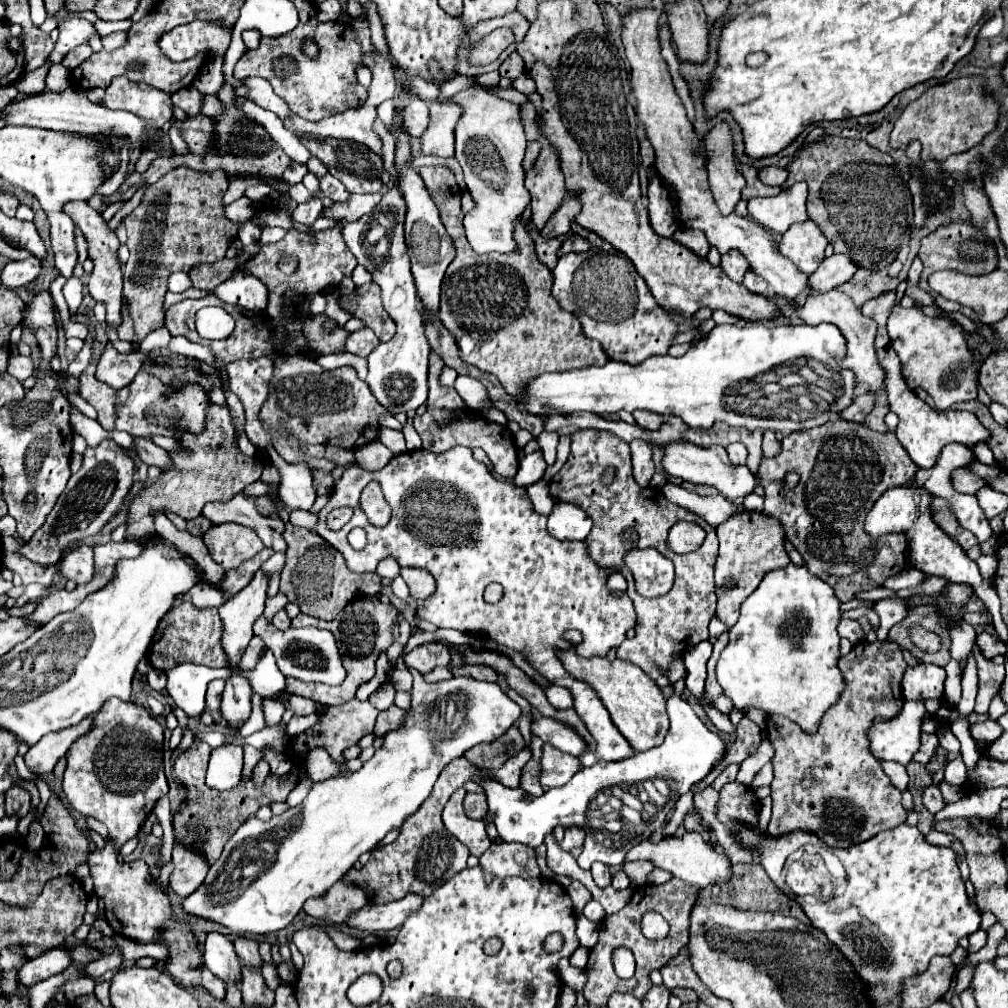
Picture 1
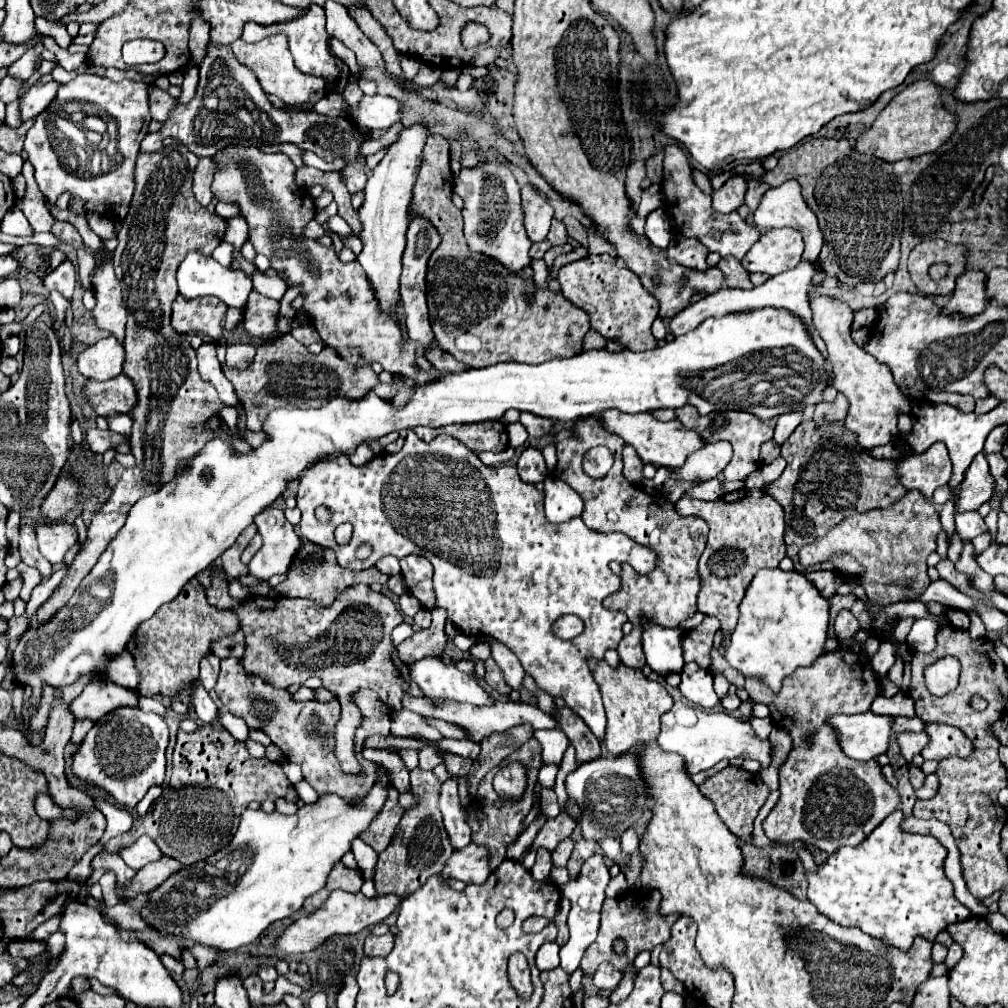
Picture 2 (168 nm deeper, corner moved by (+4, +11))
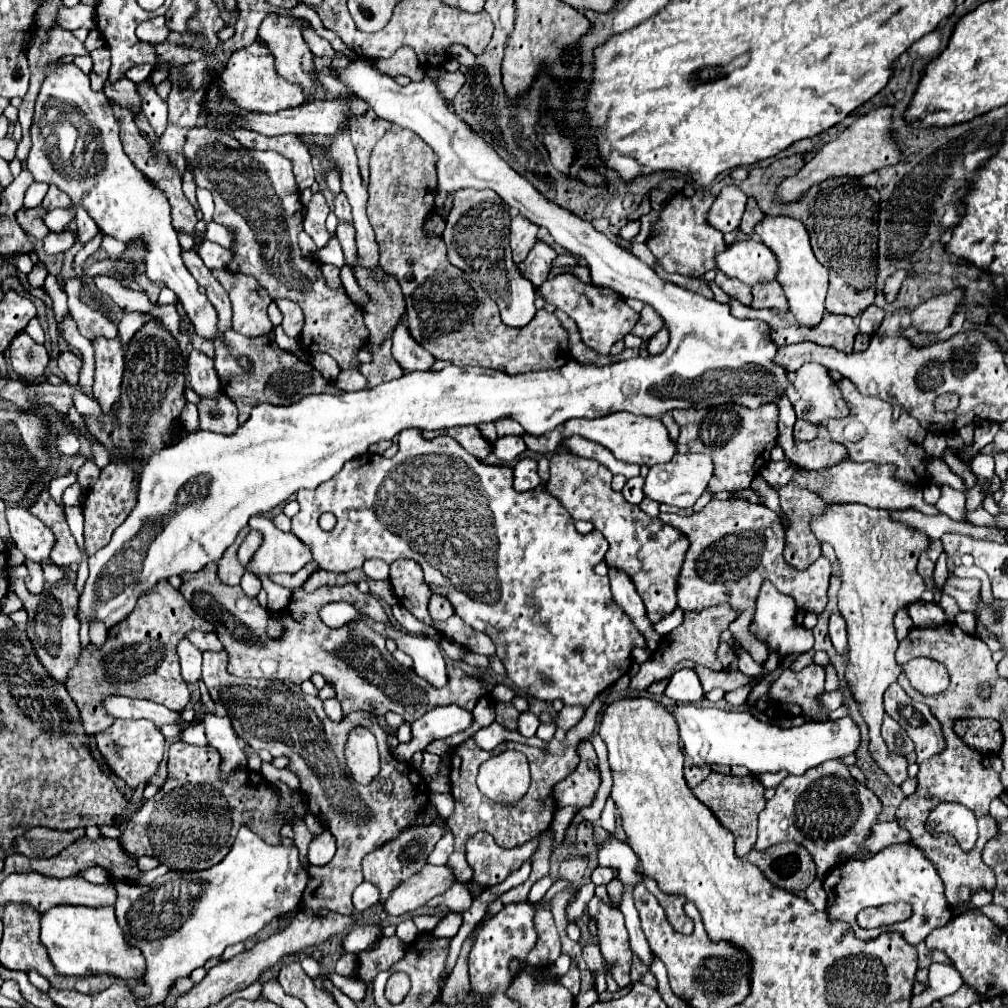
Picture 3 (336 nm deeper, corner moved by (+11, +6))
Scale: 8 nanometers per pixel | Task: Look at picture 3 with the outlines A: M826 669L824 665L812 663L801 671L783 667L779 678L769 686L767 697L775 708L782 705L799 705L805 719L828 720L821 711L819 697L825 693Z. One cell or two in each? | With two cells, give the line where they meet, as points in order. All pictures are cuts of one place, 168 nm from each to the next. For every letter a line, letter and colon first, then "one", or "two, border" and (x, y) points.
A: one

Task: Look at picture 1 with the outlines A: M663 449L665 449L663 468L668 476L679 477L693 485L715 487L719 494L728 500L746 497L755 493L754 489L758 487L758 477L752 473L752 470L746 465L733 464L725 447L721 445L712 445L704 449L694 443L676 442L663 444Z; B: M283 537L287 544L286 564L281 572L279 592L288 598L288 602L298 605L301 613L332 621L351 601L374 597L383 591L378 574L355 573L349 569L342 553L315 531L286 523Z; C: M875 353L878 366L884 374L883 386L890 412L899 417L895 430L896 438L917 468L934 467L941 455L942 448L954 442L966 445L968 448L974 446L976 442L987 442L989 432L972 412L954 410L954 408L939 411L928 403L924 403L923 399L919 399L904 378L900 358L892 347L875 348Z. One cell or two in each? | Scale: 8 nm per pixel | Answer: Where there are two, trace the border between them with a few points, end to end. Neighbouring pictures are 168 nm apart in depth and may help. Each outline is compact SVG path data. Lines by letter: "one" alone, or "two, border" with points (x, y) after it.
A: one
B: one
C: one

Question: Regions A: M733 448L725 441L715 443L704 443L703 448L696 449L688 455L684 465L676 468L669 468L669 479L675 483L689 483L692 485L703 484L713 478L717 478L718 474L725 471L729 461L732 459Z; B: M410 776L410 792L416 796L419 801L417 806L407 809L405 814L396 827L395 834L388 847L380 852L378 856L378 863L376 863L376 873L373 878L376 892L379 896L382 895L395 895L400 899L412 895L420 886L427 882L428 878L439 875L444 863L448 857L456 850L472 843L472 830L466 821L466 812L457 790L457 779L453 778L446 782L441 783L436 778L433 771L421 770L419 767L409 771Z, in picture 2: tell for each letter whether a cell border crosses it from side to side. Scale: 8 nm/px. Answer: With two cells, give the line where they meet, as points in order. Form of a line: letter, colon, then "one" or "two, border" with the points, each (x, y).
A: one
B: two, border (442, 783), (438, 792), (437, 807), (441, 815), (444, 831), (454, 850)

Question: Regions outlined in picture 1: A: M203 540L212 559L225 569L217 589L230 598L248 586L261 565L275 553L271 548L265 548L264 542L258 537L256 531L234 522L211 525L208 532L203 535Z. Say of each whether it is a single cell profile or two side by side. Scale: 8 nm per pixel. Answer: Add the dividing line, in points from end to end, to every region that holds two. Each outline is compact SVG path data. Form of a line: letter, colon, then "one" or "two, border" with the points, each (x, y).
A: two, border (264, 548), (244, 560), (238, 566), (225, 570)

